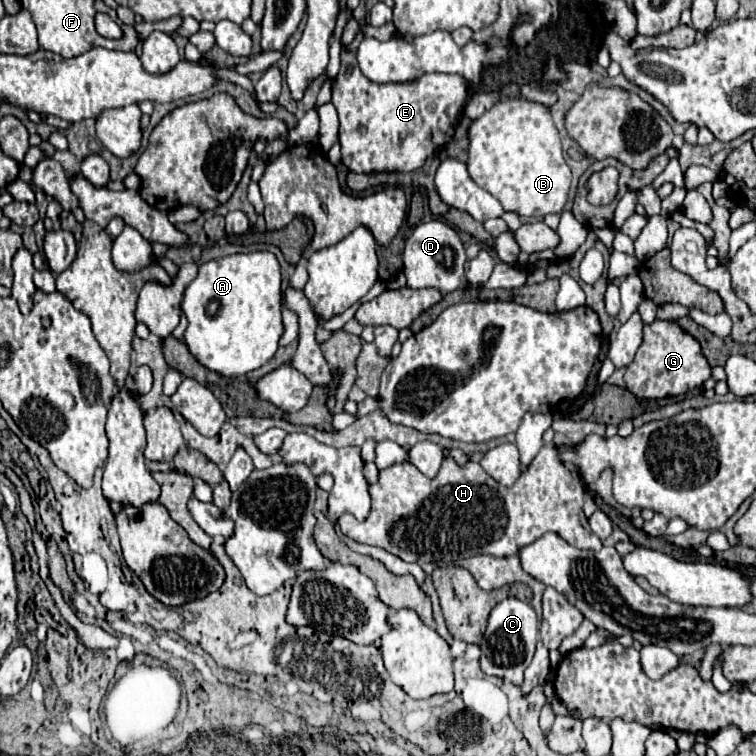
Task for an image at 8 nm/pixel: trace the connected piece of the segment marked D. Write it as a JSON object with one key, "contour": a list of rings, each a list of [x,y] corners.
{"contour":[[[432,219],[428,223],[416,225],[412,235],[406,239],[404,275],[408,279],[408,287],[412,289],[434,287],[442,293],[450,293],[458,289],[464,283],[464,263],[466,263],[464,245],[456,229],[442,219]]]}

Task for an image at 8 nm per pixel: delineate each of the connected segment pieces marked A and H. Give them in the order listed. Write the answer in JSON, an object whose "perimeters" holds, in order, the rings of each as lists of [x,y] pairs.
{"perimeters":[[[[254,251],[228,255],[220,259],[212,259],[198,267],[196,279],[186,287],[182,313],[188,319],[188,329],[184,333],[184,341],[190,353],[210,371],[216,371],[224,377],[238,377],[248,371],[254,371],[266,365],[276,349],[278,341],[284,333],[282,325],[282,291],[280,291],[280,265],[278,259],[270,251]]],[[[553,443],[543,445],[532,459],[532,463],[522,471],[514,487],[504,487],[496,483],[474,461],[458,465],[454,457],[444,457],[442,467],[434,479],[422,475],[408,461],[394,463],[378,471],[378,481],[370,483],[368,491],[372,497],[372,509],[368,513],[368,519],[358,521],[354,515],[342,515],[338,519],[340,531],[358,543],[382,547],[388,553],[404,559],[406,563],[452,563],[456,559],[466,559],[480,553],[510,557],[516,555],[520,547],[536,541],[546,531],[558,533],[564,541],[580,549],[598,551],[602,547],[602,541],[592,533],[592,529],[588,527],[588,519],[582,513],[586,493],[584,483],[576,473],[572,473],[564,463],[560,463]]]]}

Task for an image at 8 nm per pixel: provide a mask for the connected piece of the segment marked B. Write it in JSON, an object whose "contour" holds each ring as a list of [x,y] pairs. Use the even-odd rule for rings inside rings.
{"contour":[[[506,99],[494,103],[484,115],[472,121],[468,127],[468,173],[478,187],[492,193],[506,211],[516,211],[522,217],[544,217],[548,213],[560,213],[566,199],[568,187],[572,181],[570,167],[564,161],[558,129],[552,121],[548,107],[532,103],[526,99]]]}

